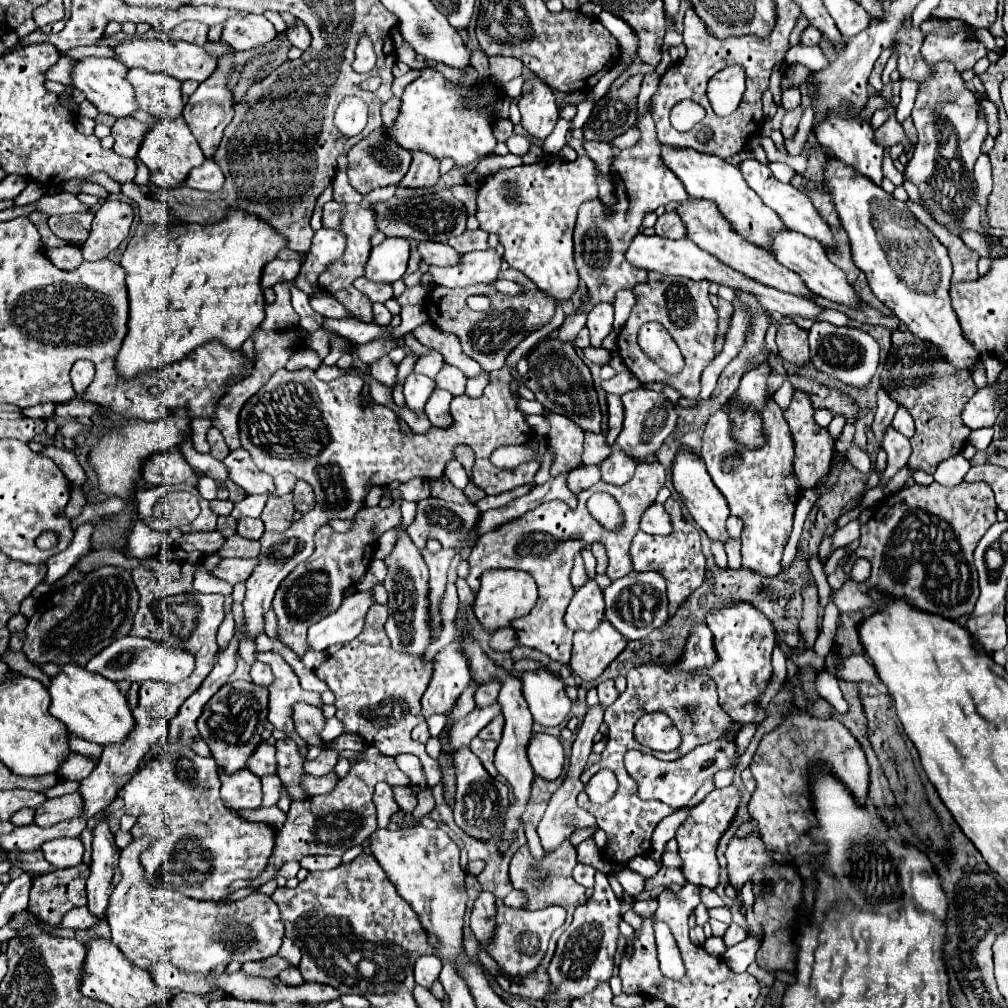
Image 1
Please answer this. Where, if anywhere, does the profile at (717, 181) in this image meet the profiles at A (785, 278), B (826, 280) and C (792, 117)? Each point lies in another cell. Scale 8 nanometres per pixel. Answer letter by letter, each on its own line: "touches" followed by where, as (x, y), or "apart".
A: touches (730, 222)
B: touches (772, 234)
C: apart

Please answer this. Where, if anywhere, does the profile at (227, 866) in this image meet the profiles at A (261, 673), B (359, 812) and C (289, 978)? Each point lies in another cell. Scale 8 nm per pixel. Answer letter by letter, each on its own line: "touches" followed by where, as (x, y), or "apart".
A: apart
B: touches (269, 857)
C: apart

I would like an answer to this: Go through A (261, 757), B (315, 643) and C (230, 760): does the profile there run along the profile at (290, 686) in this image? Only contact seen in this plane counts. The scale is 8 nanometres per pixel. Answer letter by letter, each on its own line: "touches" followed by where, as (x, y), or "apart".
A: apart
B: apart
C: touches (267, 702)

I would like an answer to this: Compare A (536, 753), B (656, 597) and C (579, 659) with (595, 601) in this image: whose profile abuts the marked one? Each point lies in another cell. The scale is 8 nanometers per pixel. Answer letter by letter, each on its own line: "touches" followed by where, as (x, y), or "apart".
A: apart
B: touches (604, 603)
C: touches (589, 630)

